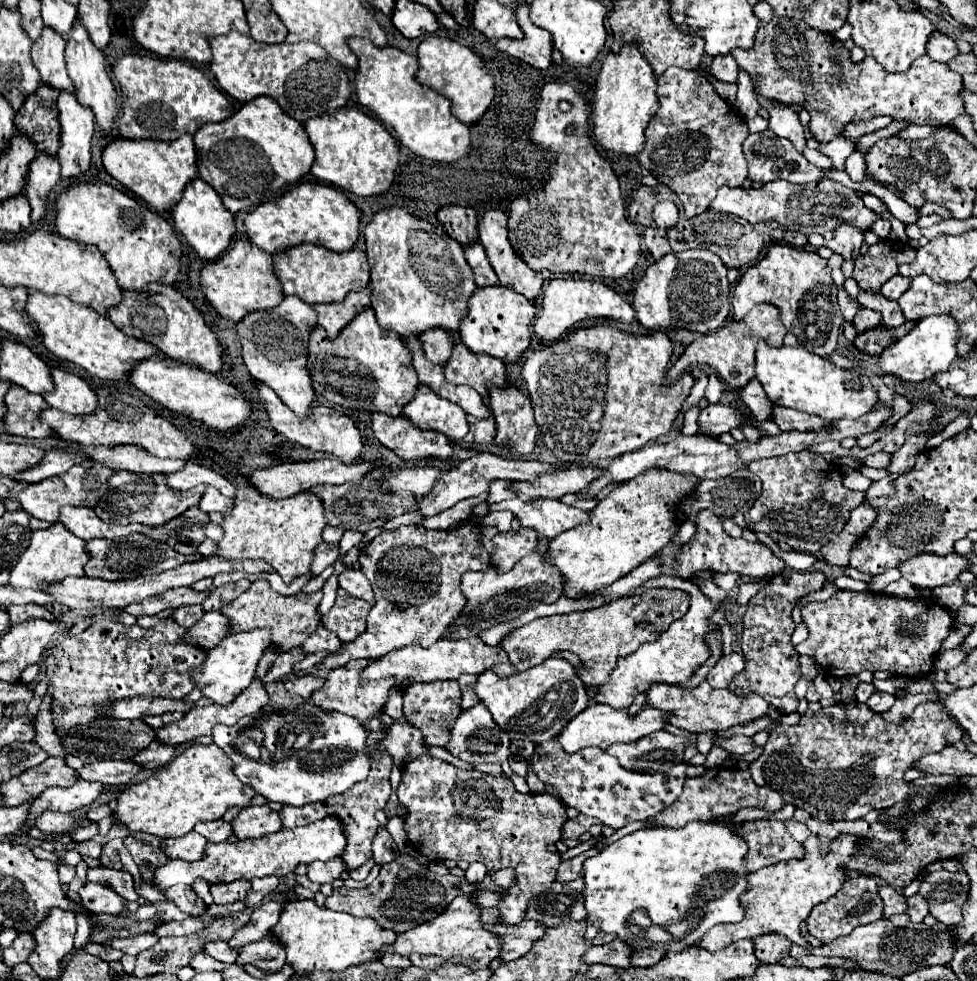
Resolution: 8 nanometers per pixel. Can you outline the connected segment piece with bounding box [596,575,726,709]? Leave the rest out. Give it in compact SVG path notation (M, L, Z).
M660 575L656 577L658 587L674 587L674 589L684 589L690 593L690 609L688 613L674 621L664 633L658 635L656 641L652 643L644 643L638 647L638 651L634 651L632 655L620 659L620 663L616 665L616 669L610 675L610 681L604 683L598 689L596 701L598 703L606 703L614 709L620 707L630 707L634 697L642 691L648 691L652 685L656 683L684 683L688 681L694 671L710 657L710 645L706 641L706 635L710 633L720 633L720 625L714 623L710 617L716 611L726 613L726 601L722 603L714 603L710 597L706 597L698 585L690 579L682 579L682 577L672 577L672 575Z

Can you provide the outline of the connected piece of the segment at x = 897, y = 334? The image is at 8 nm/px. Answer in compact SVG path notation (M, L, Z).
M906 321L904 325L900 327L884 327L884 325L878 325L874 329L868 329L868 331L862 331L860 335L856 335L854 339L854 345L864 351L864 353L870 353L870 355L876 355L876 353L882 353L884 349L888 349L892 343L896 343L902 335L906 335L918 321Z

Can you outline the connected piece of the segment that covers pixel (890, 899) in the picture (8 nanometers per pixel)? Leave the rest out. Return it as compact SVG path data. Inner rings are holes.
M880 885L880 897L884 899L884 917L908 911L908 899L902 893L898 893L894 887Z

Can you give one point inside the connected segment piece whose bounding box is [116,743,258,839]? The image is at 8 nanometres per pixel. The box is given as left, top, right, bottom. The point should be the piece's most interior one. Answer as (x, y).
(199, 785)

